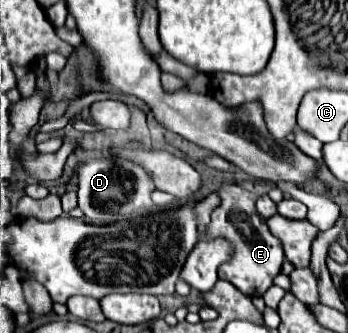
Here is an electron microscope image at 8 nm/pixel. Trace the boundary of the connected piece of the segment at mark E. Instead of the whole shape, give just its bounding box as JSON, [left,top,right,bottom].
[201,184,285,296]

